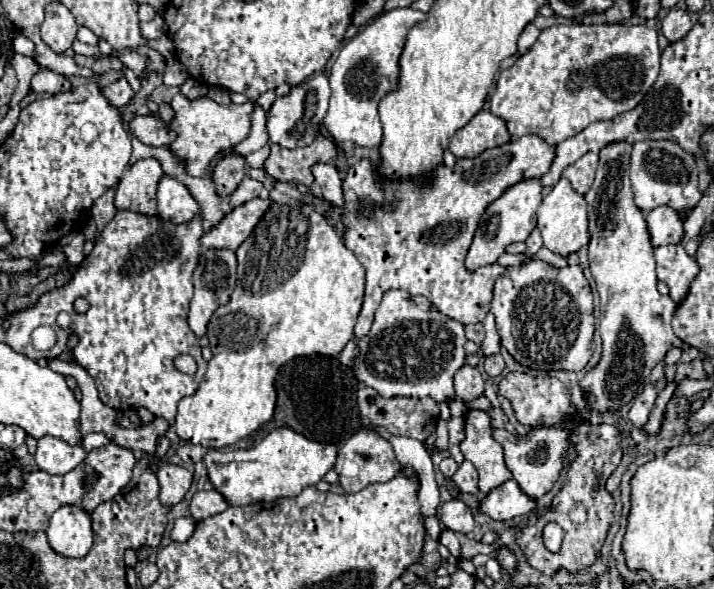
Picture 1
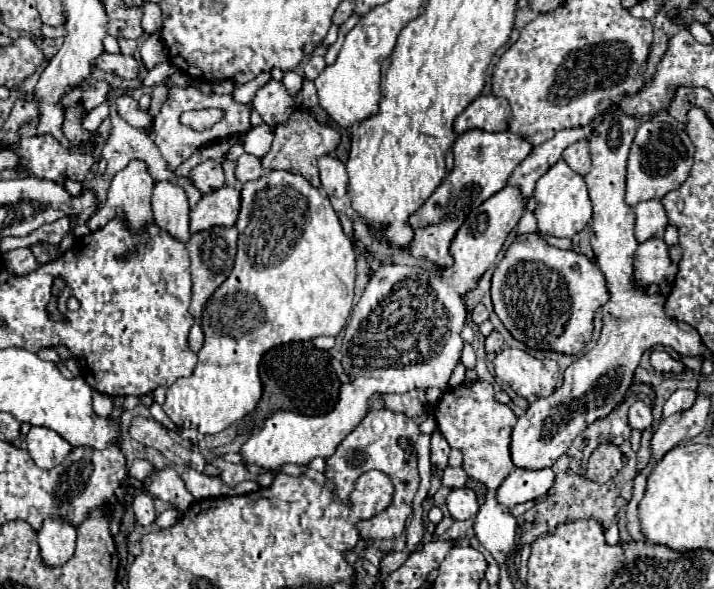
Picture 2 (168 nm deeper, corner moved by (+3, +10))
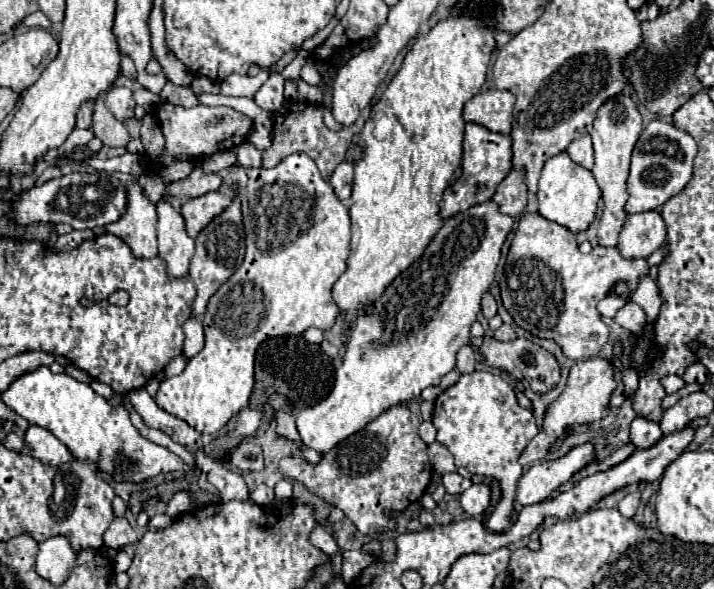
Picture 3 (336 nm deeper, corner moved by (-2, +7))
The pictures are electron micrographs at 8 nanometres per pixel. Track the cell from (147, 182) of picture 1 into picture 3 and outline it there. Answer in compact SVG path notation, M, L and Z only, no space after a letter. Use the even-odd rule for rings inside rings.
M128 184L128 212L108 228L96 228L94 234L110 232L122 238L136 258L156 258L156 206L144 196L138 184Z

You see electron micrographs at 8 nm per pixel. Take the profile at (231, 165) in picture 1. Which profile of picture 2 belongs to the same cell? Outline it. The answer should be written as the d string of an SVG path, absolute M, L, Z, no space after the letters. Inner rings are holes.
M205 161L199 163L193 171L191 171L191 179L195 181L197 189L201 193L209 193L209 191L217 191L225 185L225 175L223 175L223 167L221 161Z

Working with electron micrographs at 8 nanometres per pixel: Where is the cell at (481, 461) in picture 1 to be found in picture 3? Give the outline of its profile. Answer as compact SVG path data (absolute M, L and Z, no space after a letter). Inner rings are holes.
M476 370L472 374L460 376L454 386L436 398L432 424L436 428L436 440L450 450L456 466L464 466L472 474L490 476L500 482L502 500L488 516L486 526L492 532L504 532L510 524L516 482L522 474L518 456L538 434L534 414L518 404L514 390L500 376Z

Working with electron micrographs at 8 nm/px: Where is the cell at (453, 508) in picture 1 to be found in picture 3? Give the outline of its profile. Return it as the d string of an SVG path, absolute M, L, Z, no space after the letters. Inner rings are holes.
M472 484L460 494L460 502L470 516L482 516L490 506L490 488L486 484Z

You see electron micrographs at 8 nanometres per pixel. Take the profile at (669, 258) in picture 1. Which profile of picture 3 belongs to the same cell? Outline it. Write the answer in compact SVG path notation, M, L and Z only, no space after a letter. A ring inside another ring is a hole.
M522 212L518 230L510 244L510 252L504 266L504 276L500 280L502 302L506 310L512 314L514 322L528 330L538 338L552 338L562 348L564 356L570 360L586 360L596 356L602 346L608 342L608 326L602 322L602 316L596 310L600 298L612 294L612 284L626 280L630 284L630 292L636 290L638 278L648 274L646 260L624 260L616 248L594 246L590 254L582 254L576 244L576 234L568 228L546 220L538 212Z

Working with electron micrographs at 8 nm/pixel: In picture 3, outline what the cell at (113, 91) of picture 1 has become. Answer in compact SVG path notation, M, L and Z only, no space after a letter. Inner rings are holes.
M92 100L90 102L84 102L78 110L78 116L76 116L76 128L90 128L92 124Z

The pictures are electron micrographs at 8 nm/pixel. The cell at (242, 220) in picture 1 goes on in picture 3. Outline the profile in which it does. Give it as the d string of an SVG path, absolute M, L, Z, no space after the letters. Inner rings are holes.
M208 192L204 196L192 198L180 206L180 214L186 222L186 232L190 238L196 238L196 234L212 220L212 216L218 216L228 206L228 196L222 196L218 192Z

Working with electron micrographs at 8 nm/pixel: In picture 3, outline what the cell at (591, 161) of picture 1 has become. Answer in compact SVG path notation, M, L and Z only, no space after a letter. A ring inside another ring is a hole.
M588 134L572 140L566 152L568 152L568 154L572 156L572 160L574 160L576 164L580 164L580 166L584 166L584 168L588 168L588 170L594 166L594 152L592 152L592 142L590 142L590 136L588 136Z

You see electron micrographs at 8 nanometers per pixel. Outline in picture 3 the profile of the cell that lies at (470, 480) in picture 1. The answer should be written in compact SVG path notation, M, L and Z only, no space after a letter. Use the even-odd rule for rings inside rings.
M444 474L444 476L442 476L442 484L444 484L444 488L446 488L448 494L458 496L458 494L462 494L472 482L466 480L466 478L462 478L460 474Z

